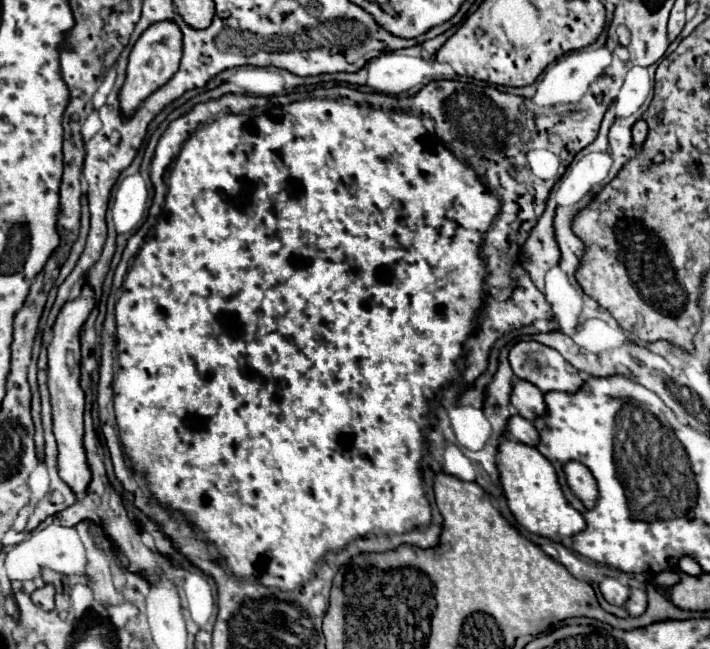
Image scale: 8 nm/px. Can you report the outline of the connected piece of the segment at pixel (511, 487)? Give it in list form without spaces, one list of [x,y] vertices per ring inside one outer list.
[[[502,438],[498,446],[498,472],[510,512],[516,522],[532,534],[562,542],[566,536],[572,536],[584,528],[586,520],[564,498],[552,464],[534,446]]]

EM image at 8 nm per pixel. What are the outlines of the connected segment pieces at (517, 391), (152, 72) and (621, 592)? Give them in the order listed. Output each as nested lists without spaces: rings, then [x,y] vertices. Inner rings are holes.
[[[526,380],[514,382],[510,404],[526,420],[536,420],[536,416],[542,416],[546,410],[544,408],[544,394],[532,382],[526,382]]]
[[[162,20],[152,24],[138,38],[138,42],[130,52],[126,82],[120,90],[120,108],[124,116],[130,116],[144,98],[148,98],[156,88],[164,86],[176,74],[180,66],[180,58],[182,58],[182,32],[180,32],[180,26],[172,20]]]
[[[604,578],[600,582],[600,592],[610,604],[616,604],[616,606],[622,606],[630,596],[630,588],[618,582],[616,578]]]

